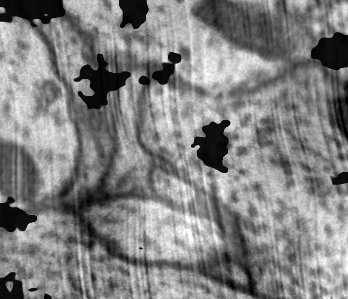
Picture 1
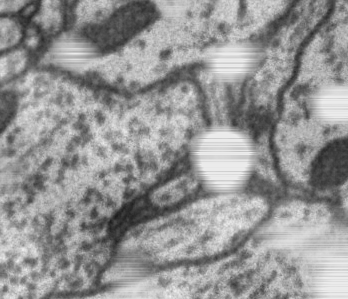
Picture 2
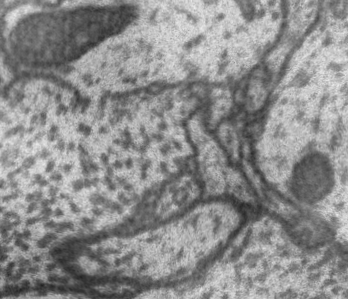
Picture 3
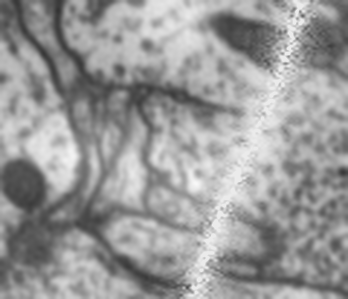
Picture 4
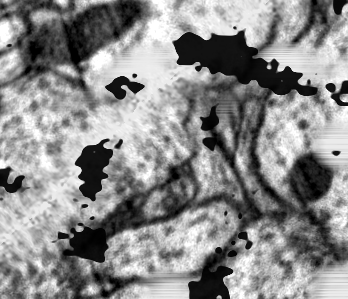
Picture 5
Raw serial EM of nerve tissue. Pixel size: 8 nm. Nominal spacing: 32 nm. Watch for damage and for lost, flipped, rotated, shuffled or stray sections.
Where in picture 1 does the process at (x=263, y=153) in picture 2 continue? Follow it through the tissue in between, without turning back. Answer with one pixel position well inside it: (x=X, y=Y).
(x=94, y=164)

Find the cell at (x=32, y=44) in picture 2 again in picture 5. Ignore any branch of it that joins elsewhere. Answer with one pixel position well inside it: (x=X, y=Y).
(x=147, y=15)

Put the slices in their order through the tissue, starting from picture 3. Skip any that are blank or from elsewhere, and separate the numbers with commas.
3, 4, 5, 1, 2

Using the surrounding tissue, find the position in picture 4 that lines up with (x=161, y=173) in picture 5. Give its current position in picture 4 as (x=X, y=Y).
(x=180, y=180)

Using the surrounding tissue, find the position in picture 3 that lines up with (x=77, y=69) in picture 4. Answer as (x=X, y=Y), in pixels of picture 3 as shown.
(x=264, y=62)

